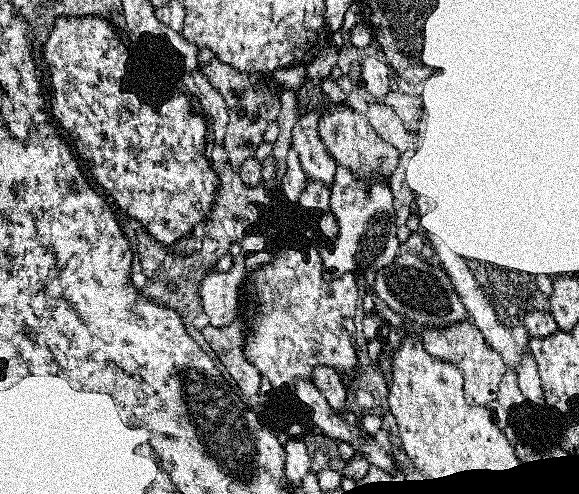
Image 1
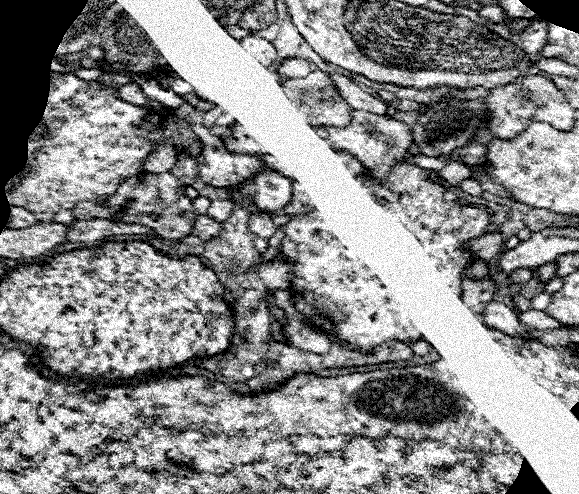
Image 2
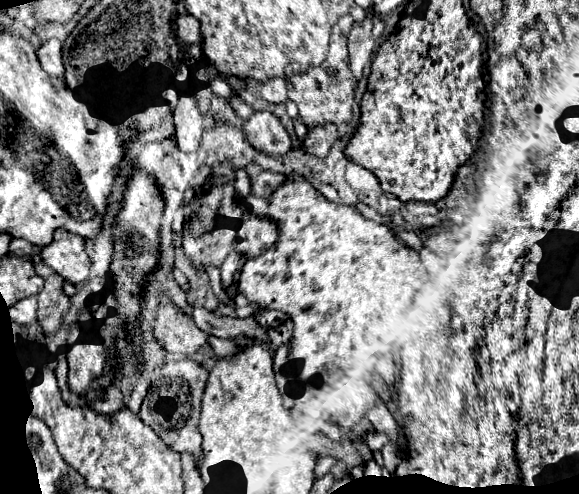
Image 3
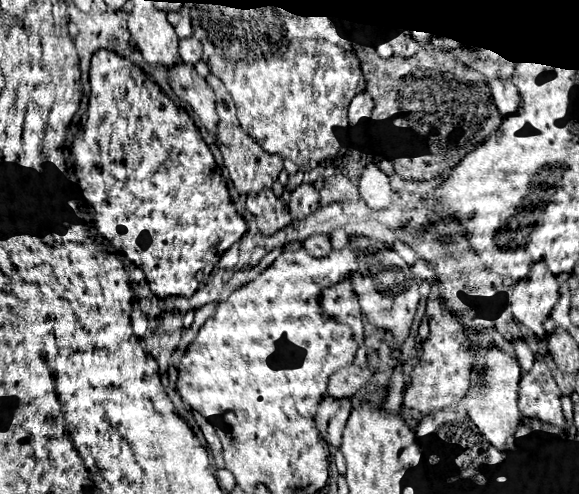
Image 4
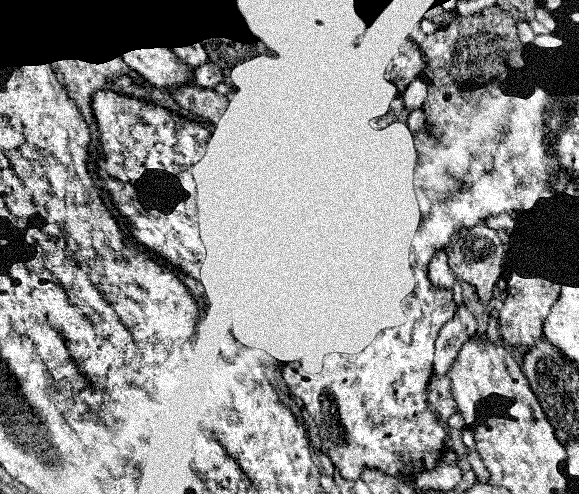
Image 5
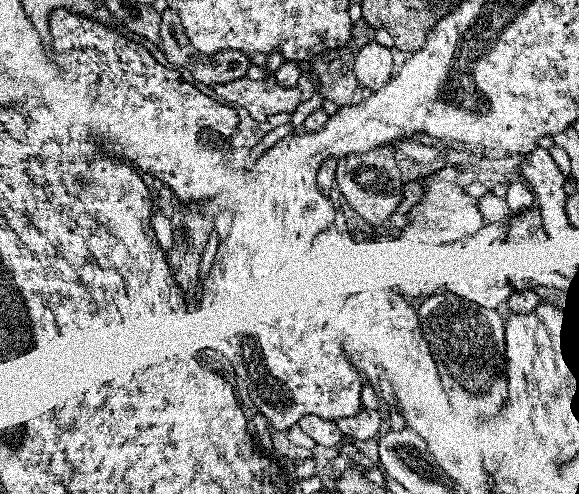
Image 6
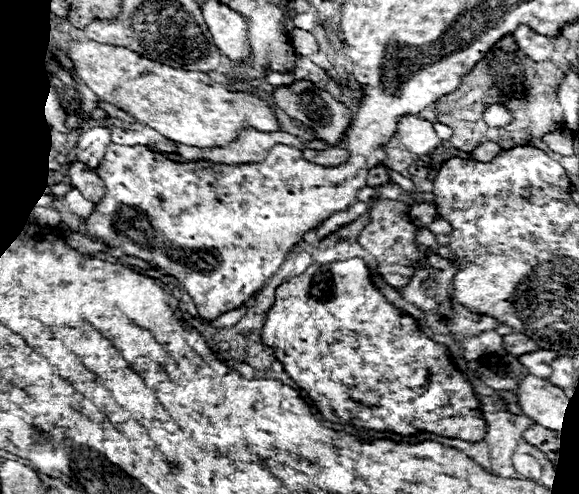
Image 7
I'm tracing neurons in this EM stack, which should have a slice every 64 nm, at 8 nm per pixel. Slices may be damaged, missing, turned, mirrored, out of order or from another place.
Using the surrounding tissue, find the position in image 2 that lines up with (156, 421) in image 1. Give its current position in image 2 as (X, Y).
(389, 456)

